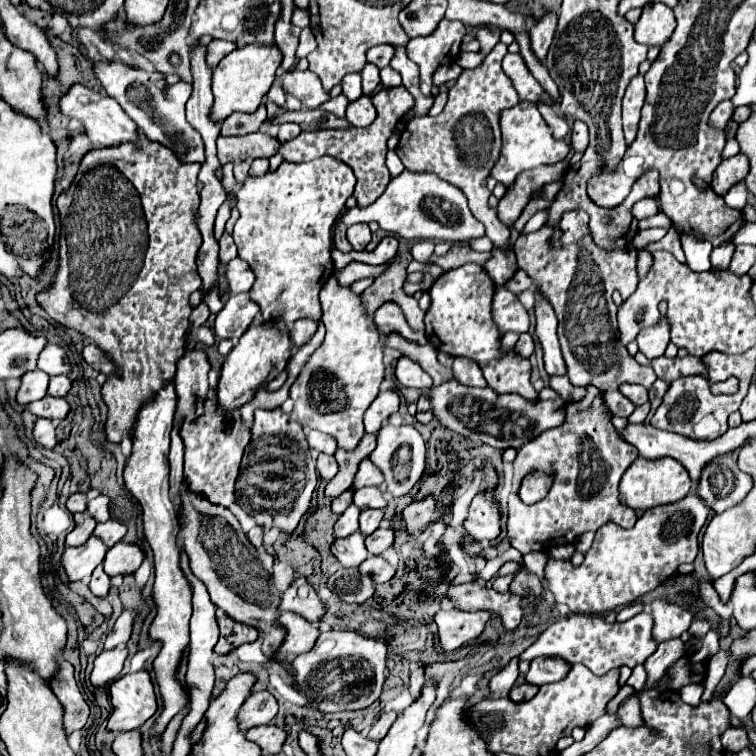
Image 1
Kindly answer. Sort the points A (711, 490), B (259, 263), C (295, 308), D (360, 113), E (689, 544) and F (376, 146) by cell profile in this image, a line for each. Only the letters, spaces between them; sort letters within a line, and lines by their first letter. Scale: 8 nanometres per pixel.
A
B C
D
E
F

